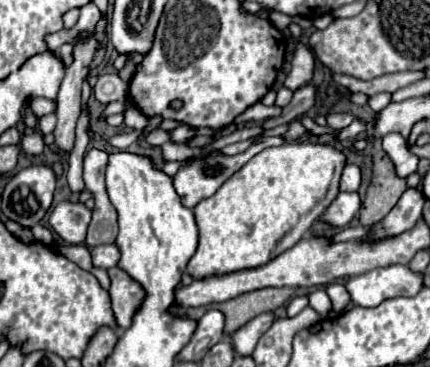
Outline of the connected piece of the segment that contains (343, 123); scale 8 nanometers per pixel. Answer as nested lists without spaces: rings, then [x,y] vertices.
[[[351,111],[333,113],[333,115],[327,117],[327,125],[333,127],[333,129],[345,129],[345,127],[349,127],[353,121],[355,121],[355,115],[353,115]]]

